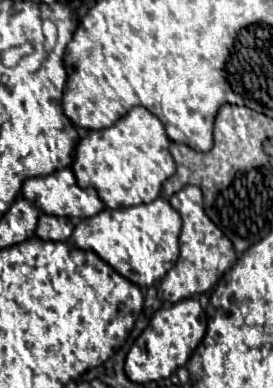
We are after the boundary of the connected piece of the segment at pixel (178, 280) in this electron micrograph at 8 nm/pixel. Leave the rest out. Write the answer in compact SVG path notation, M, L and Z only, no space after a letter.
M186 186L170 198L170 204L182 216L182 234L180 234L180 258L174 268L162 278L158 286L158 296L164 302L176 304L180 300L204 294L214 288L220 276L236 262L236 252L232 242L222 234L222 230L206 216L202 206L202 192L198 186Z

